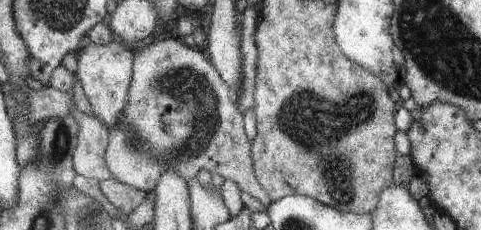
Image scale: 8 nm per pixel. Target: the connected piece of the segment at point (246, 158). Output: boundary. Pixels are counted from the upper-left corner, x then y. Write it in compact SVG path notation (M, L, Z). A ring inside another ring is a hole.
M180 39L158 40L133 52L133 74L128 92L128 102L122 118L109 128L109 146L106 149L106 168L118 182L131 188L150 193L158 186L164 172L172 170L182 180L197 178L200 170L232 180L241 192L262 202L266 209L272 204L260 186L253 170L252 143L248 140L243 124L243 115L236 106L235 96L228 84L218 75L206 53L200 48L189 48Z

